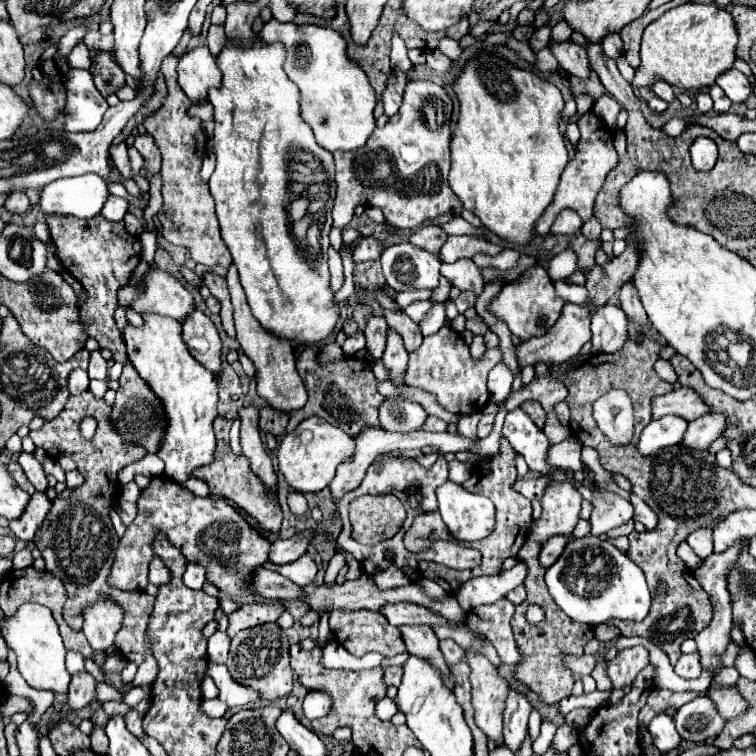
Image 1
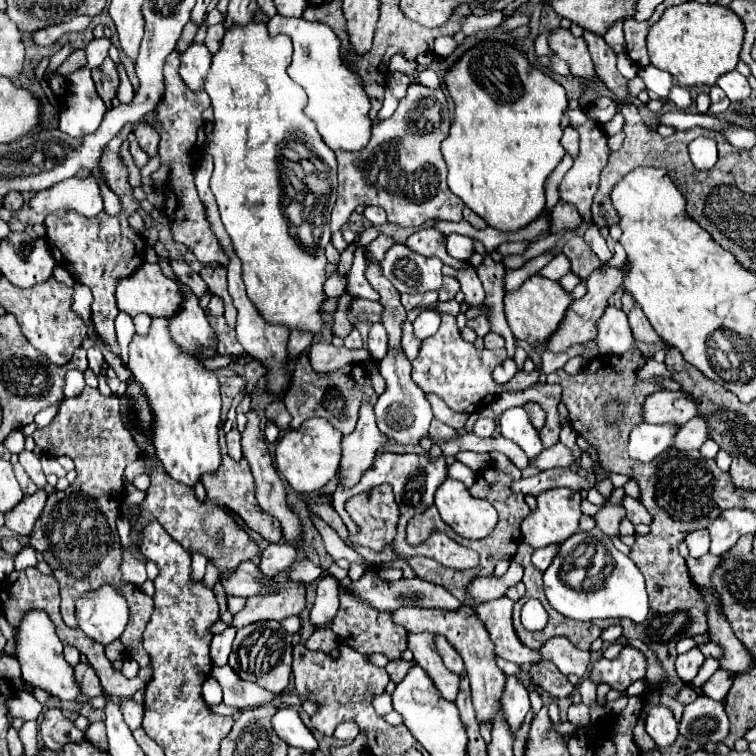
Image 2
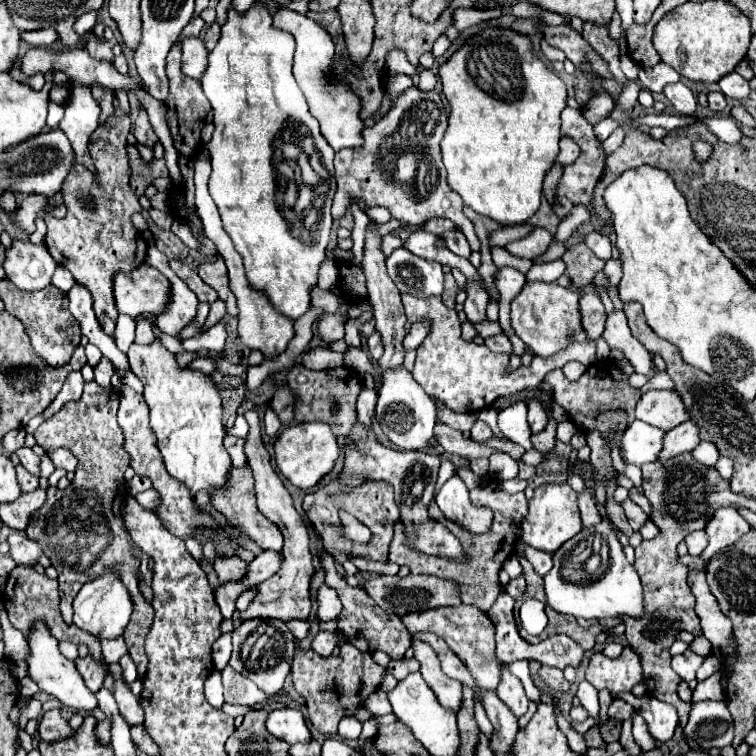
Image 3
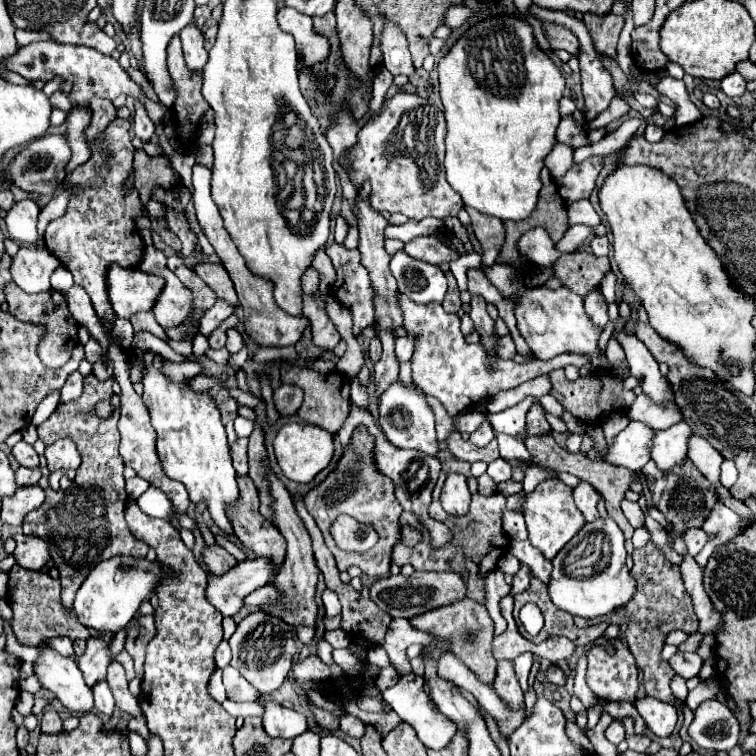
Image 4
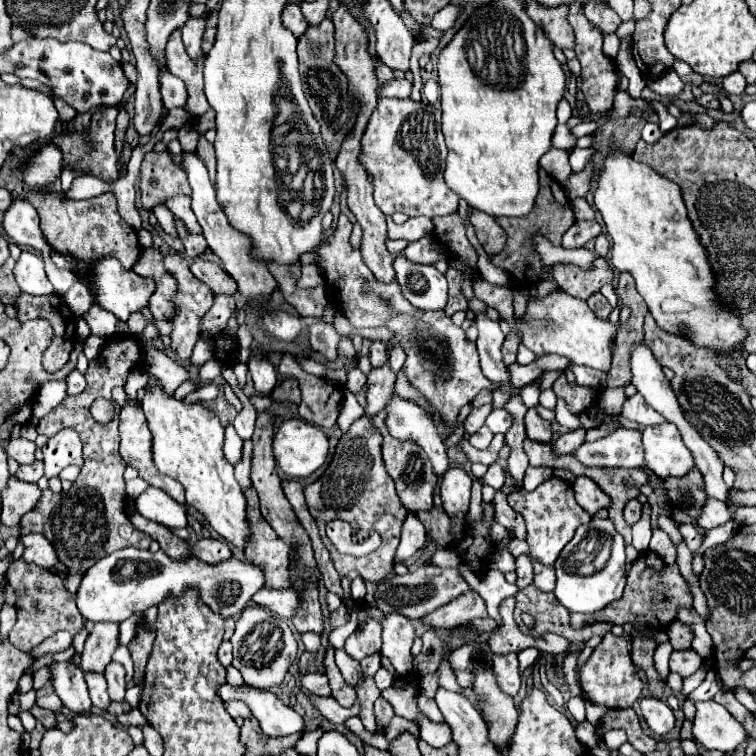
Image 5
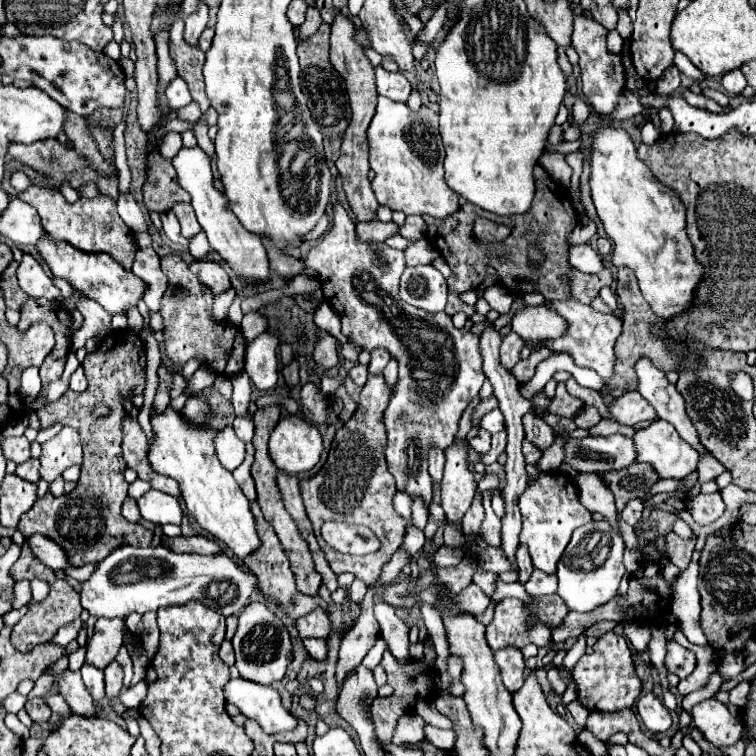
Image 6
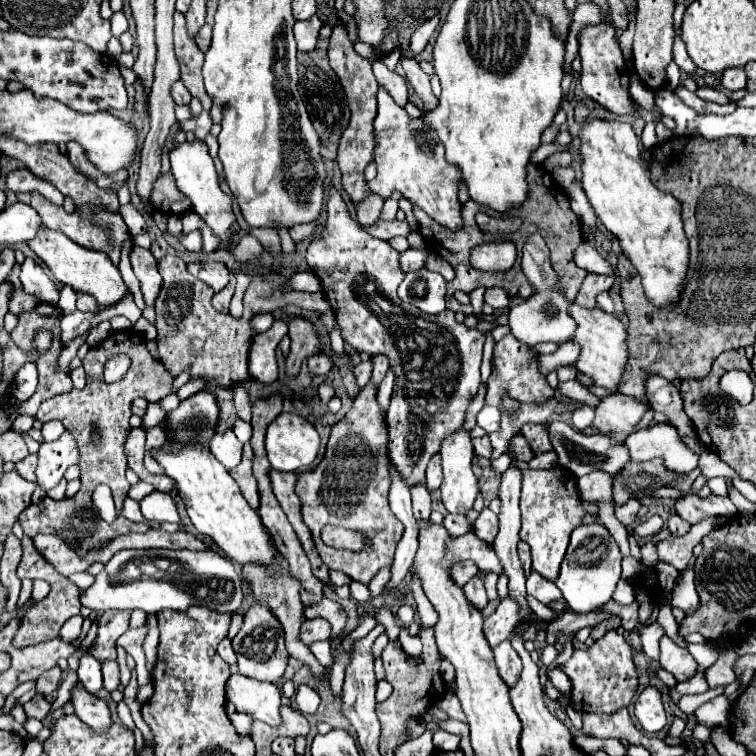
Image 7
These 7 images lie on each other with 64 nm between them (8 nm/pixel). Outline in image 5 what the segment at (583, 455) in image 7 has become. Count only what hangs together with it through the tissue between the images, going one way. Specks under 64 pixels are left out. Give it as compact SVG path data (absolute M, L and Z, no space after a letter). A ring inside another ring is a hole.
M618 428L596 442L584 442L574 456L586 466L644 468L644 448L640 428Z

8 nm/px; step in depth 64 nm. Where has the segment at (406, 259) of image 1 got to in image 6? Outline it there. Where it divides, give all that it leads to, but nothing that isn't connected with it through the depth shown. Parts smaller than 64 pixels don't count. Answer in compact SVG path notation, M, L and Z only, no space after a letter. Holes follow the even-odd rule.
M412 266L402 272L400 298L426 312L440 312L446 306L446 278L434 266Z

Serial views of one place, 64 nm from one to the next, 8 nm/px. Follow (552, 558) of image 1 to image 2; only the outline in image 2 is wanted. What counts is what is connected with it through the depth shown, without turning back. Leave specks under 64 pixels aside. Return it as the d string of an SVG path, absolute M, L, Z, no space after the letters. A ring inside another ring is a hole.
M550 544L550 546L546 546L546 548L538 548L538 550L532 554L532 562L536 564L536 568L544 572L544 568L548 568L548 564L552 562L552 558L556 556L558 548L560 548L558 544Z

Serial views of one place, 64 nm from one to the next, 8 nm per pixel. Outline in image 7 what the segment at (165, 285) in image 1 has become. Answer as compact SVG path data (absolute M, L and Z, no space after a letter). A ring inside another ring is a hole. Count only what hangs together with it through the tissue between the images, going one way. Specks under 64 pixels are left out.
M40 228L36 238L30 240L28 246L52 270L58 282L72 286L76 292L94 296L100 306L114 306L116 302L120 302L124 296L130 294L130 288L122 280L118 266L114 266L114 262L104 252L80 248L78 244L72 244L72 240L68 240L64 234L52 232L50 228Z

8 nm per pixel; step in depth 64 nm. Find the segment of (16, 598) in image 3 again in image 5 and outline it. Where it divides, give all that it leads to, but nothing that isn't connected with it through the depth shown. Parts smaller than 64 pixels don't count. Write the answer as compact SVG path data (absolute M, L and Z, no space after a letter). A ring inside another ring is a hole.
M20 558L12 562L8 568L8 584L18 592L18 600L16 600L18 620L8 638L18 650L30 652L34 646L38 646L58 630L66 630L70 634L78 634L82 630L84 620L76 608L74 596L68 596L60 576L36 564L24 564L24 560Z

